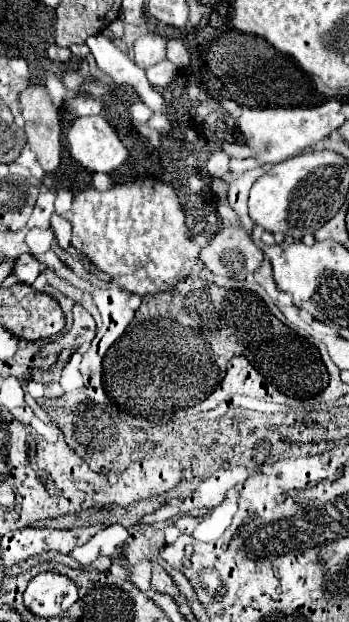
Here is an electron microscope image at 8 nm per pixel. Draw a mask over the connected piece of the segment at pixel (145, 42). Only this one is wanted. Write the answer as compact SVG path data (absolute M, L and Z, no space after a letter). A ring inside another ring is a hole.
M147 32L133 44L133 60L139 68L149 68L167 58L167 38Z

